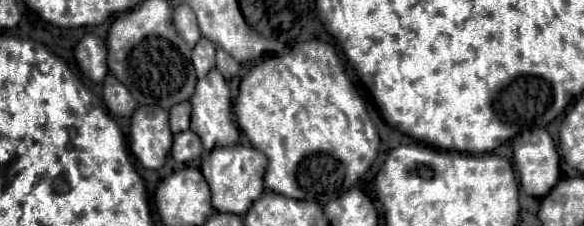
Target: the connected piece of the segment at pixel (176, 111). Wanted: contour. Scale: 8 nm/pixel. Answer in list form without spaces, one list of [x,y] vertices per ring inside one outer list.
[[[188,102],[184,104],[176,104],[170,108],[170,128],[172,132],[182,132],[182,130],[188,130],[190,126],[190,112],[192,112],[192,106]]]

